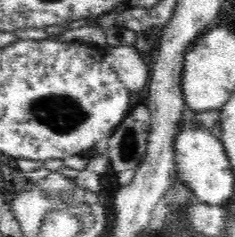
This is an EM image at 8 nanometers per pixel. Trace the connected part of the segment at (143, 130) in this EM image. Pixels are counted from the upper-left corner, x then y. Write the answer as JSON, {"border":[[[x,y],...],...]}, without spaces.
{"border":[[[145,102],[132,105],[128,116],[112,133],[107,147],[109,161],[115,173],[138,169],[146,155],[151,131],[150,110]]]}

